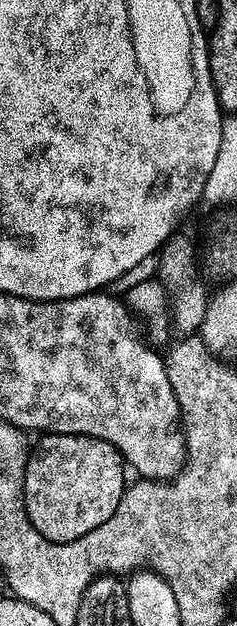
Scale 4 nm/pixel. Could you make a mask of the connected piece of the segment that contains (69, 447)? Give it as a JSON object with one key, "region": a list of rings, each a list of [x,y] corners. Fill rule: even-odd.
{"region":[[[53,434],[47,442],[47,454],[37,457],[33,462],[33,478],[25,478],[25,492],[27,495],[27,509],[33,527],[48,542],[86,541],[89,534],[97,528],[104,526],[115,516],[122,496],[127,489],[125,482],[125,470],[127,471],[124,458],[113,445],[98,438],[86,436],[64,436]],[[67,466],[67,472],[57,476],[58,470]]]}

